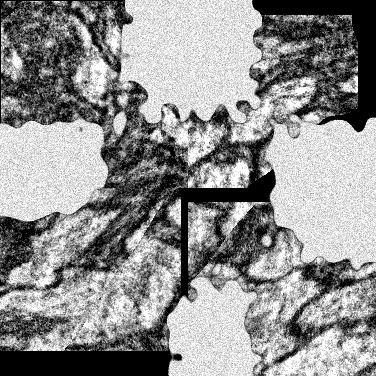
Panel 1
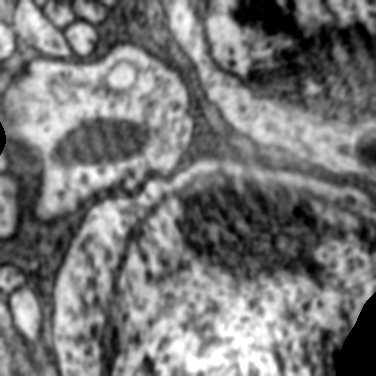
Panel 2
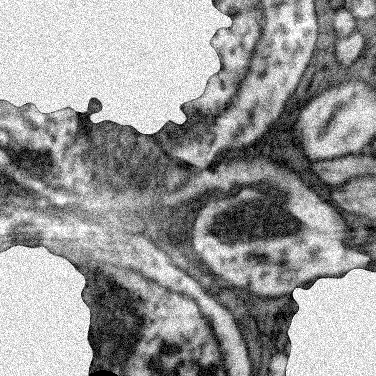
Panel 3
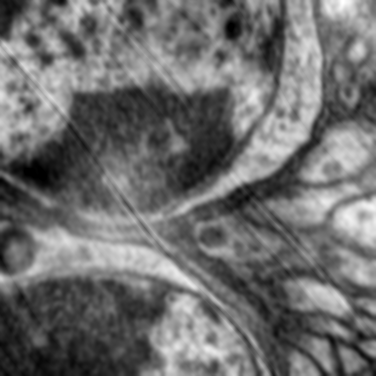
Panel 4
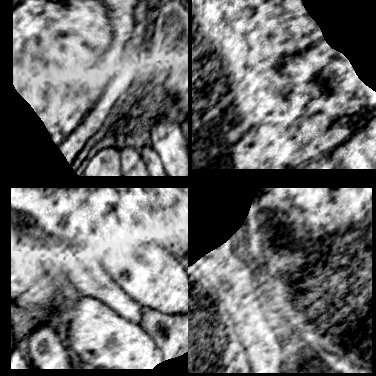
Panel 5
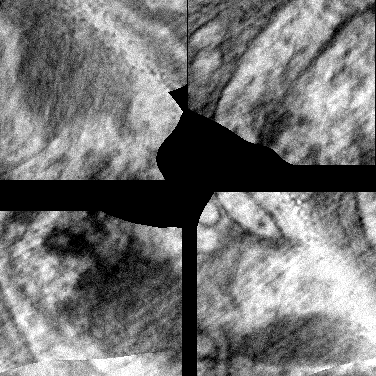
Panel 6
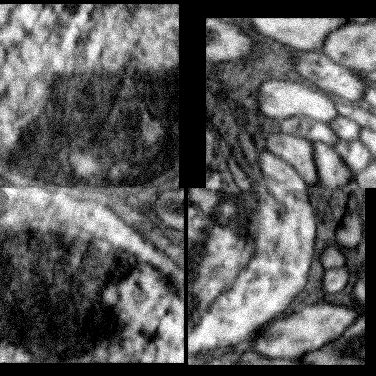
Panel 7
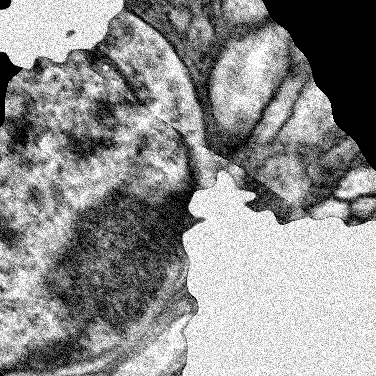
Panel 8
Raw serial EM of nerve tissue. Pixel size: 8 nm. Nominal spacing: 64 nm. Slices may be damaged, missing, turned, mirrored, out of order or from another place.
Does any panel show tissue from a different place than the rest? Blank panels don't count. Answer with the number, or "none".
1

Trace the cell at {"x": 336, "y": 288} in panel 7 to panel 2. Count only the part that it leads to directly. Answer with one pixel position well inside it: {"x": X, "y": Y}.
{"x": 10, "y": 276}

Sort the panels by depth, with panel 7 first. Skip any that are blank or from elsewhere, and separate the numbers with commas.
7, 4, 5, 8, 3, 6, 2

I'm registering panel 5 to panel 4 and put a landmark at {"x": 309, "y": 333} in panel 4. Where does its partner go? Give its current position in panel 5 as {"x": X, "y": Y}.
{"x": 137, "y": 146}

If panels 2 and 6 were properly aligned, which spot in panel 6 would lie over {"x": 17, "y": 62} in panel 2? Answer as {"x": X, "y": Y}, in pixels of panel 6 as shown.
{"x": 221, "y": 234}

